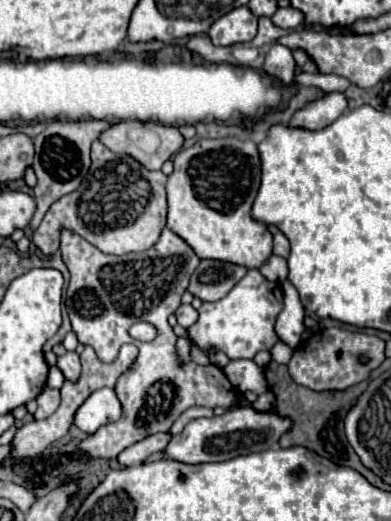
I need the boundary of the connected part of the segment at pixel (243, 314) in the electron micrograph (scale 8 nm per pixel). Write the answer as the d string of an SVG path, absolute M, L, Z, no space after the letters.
M250 269L240 283L220 301L202 303L198 309L198 321L188 327L188 337L178 337L176 355L182 365L190 363L192 347L198 347L202 353L222 351L232 361L234 359L254 359L258 351L268 351L276 341L274 321L282 311L282 287L268 281L258 269Z

